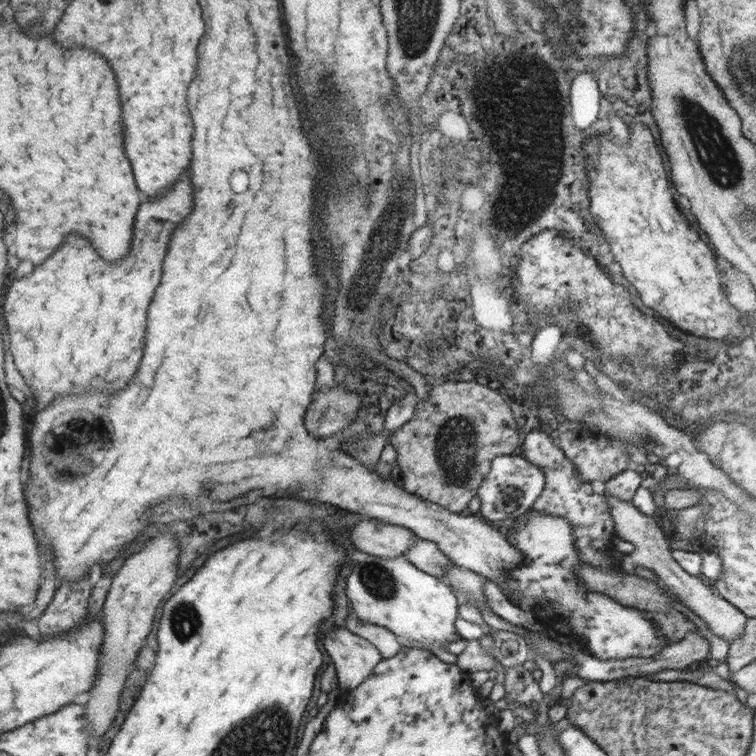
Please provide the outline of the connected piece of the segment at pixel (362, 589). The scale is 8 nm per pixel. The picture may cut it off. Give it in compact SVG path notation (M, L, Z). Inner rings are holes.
M405 555L396 559L384 559L375 556L364 556L366 560L356 562L356 568L346 578L346 594L352 603L356 616L361 622L377 624L394 633L402 648L444 648L446 643L456 641L454 622L458 618L458 602L454 592L426 572L420 571L406 559Z

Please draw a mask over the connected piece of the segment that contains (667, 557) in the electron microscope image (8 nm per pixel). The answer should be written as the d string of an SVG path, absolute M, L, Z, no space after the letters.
M608 496L606 499L615 521L614 536L626 540L626 542L632 542L635 546L632 553L624 556L622 570L626 573L634 573L634 567L643 566L648 569L648 572L654 571L664 585L667 585L672 593L680 597L680 601L684 602L688 609L693 610L698 618L704 620L708 630L714 636L724 639L729 644L740 639L740 633L744 631L744 625L749 618L738 608L732 606L730 602L716 596L712 592L712 588L709 588L707 581L688 574L678 565L678 562L674 561L672 549L669 547L669 538L664 535L656 517L646 516L630 500L620 500L615 496Z

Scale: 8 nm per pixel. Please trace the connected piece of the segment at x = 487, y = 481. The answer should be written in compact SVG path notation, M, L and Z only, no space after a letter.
M500 455L491 462L490 472L483 478L477 496L480 500L482 519L493 522L512 522L525 514L540 496L545 485L544 473L525 458Z

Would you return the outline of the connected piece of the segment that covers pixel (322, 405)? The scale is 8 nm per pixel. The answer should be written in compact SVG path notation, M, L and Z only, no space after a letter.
M340 384L326 393L318 393L306 414L306 427L312 436L319 436L322 440L330 439L333 435L340 433L348 425L354 422L360 405L361 396Z

